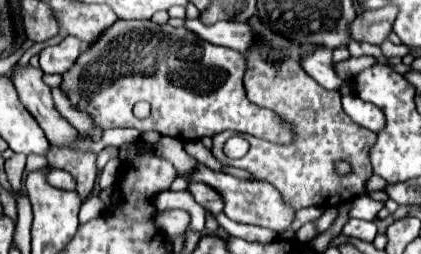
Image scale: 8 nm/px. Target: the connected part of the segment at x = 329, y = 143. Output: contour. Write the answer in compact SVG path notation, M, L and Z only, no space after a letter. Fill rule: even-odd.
M252 16L248 20L248 26L252 28L252 46L244 56L248 64L244 74L248 100L256 106L276 112L294 132L294 140L290 144L272 144L266 140L242 136L248 140L250 150L244 158L230 160L224 156L222 146L230 136L234 136L234 132L226 130L212 138L212 154L222 164L248 170L254 178L274 184L276 190L280 190L284 204L294 210L306 206L340 206L352 198L362 196L364 182L372 176L368 152L376 142L376 134L354 124L340 104L340 94L322 88L320 84L316 84L316 80L312 80L312 76L304 72L304 68L300 68L300 60L304 60L308 52L314 52L314 44L294 44L292 40L266 28L258 16ZM338 160L346 160L352 164L354 170L350 176L338 176L334 172L334 162Z

